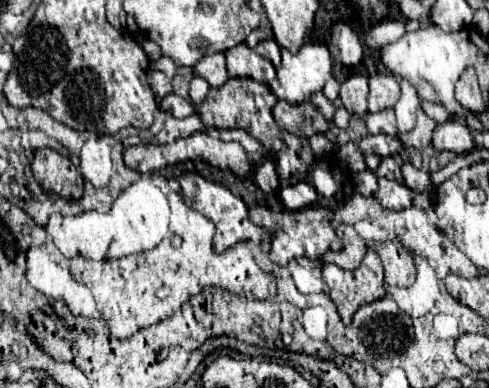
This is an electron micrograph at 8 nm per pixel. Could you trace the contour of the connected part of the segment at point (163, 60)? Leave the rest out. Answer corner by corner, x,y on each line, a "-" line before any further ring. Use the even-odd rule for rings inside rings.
161,56
159,60
151,62
151,68
153,70
161,70
167,78
173,78
175,72
177,72
177,64
173,64
173,60
169,60
167,56

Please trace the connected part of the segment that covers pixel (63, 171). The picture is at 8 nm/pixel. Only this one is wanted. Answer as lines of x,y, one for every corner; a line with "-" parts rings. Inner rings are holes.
39,148
35,152
31,168
33,168
35,180
47,192
57,192
59,196
63,196
67,200
79,200
83,196
83,176
81,176
81,172
73,166
73,162
67,156
61,156
57,150
53,150
53,148

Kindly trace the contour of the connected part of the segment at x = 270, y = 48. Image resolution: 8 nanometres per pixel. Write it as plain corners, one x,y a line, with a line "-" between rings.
259,42
255,48
256,52
263,58
271,60
273,66
279,66
281,64
281,48
277,42

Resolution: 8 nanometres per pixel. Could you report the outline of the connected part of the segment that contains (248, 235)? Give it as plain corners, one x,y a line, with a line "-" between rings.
195,172
181,174
179,182
181,182
181,194
183,194
185,204
189,208
201,212
205,218
209,218
215,224
215,228
217,228
215,236
213,236
213,250
215,252
225,252
229,246
233,246
241,240
253,240
253,242
269,242
271,240
271,234
265,228
261,228
249,220
245,202
241,198
233,196
225,186
213,184

